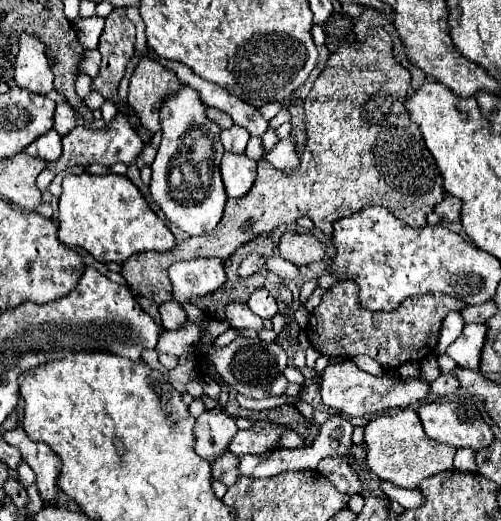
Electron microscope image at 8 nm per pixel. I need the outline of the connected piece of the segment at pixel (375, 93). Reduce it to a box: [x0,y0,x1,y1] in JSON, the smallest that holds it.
[121,80,445,304]

